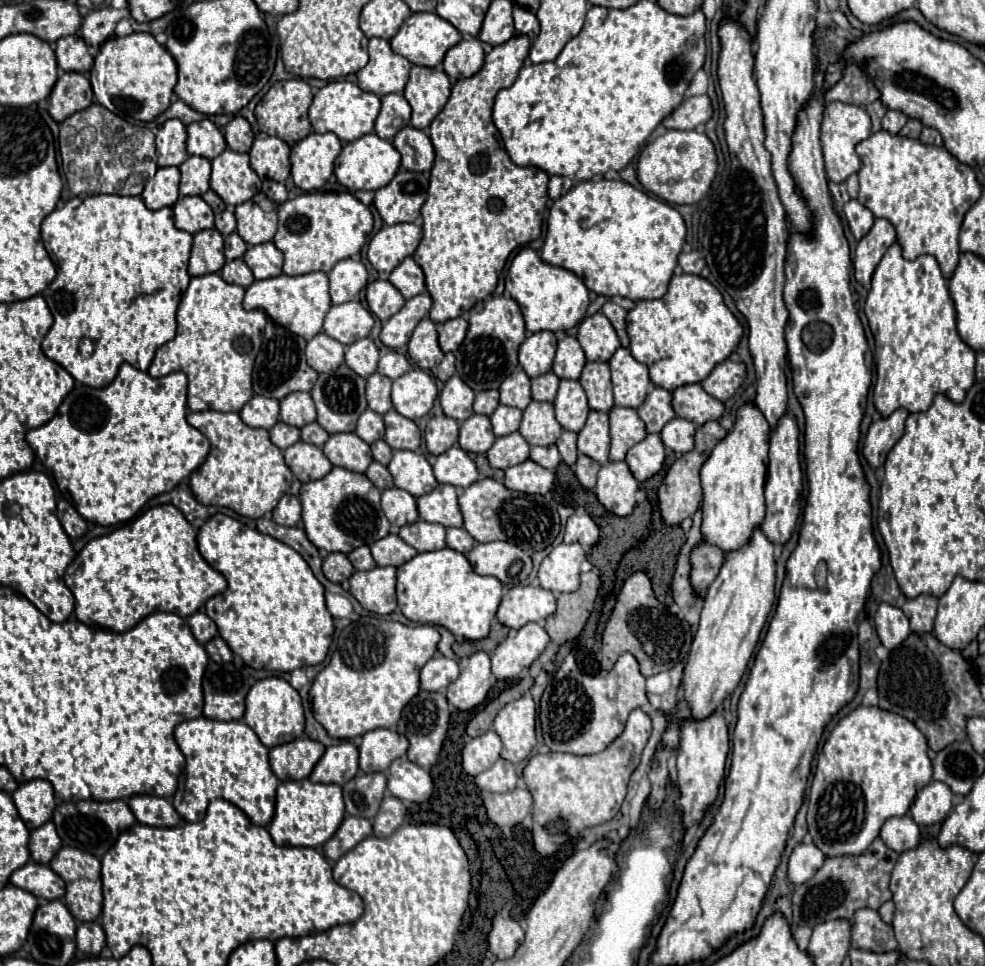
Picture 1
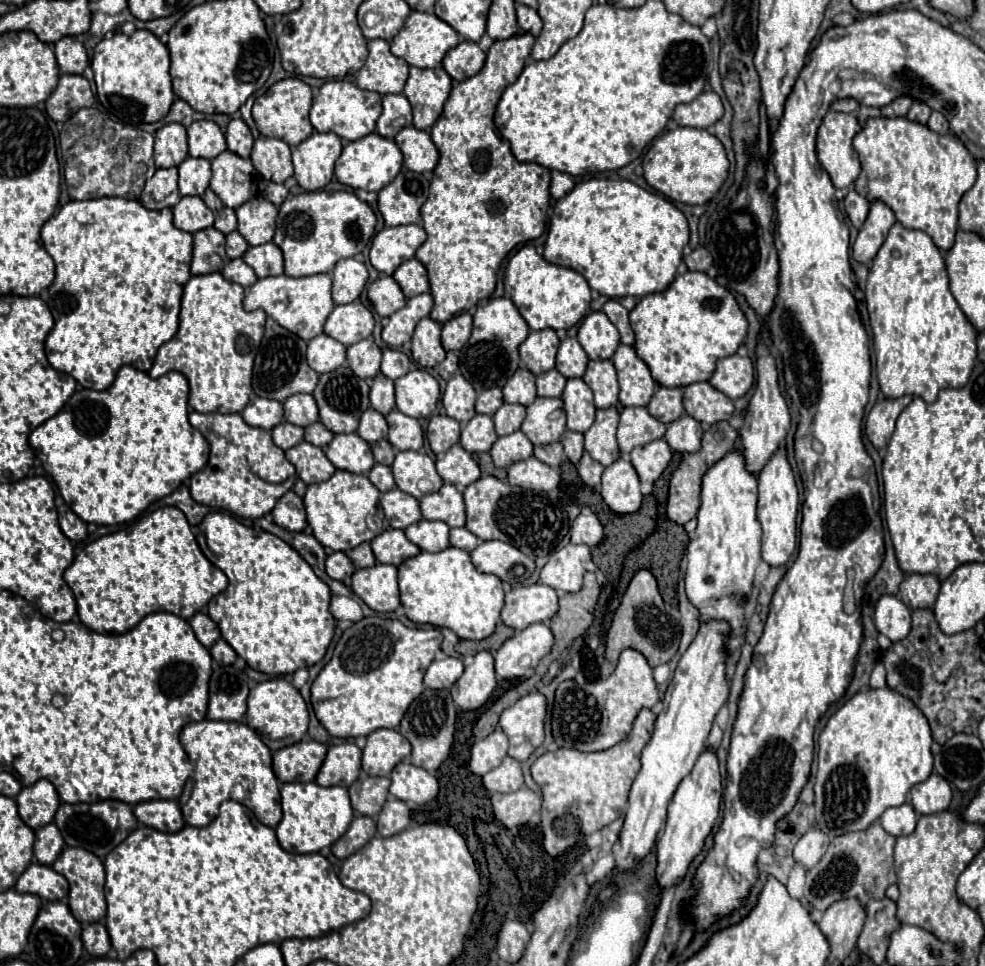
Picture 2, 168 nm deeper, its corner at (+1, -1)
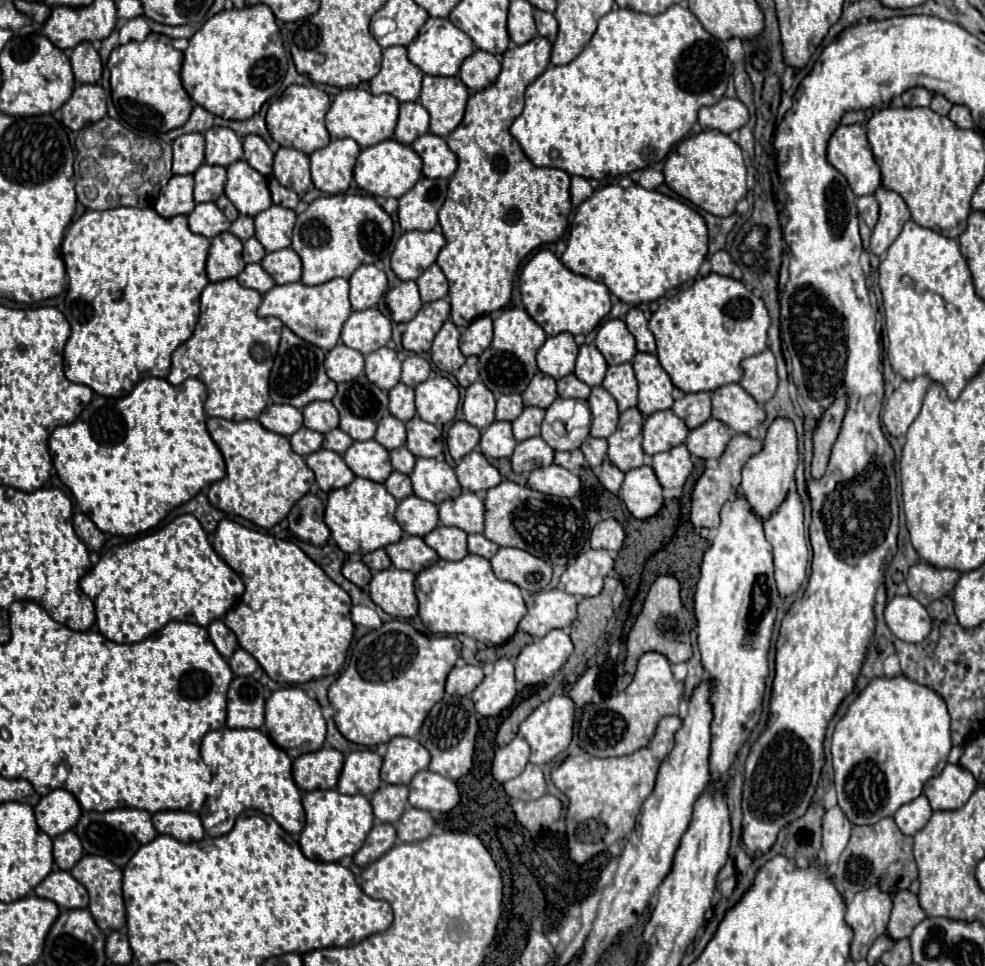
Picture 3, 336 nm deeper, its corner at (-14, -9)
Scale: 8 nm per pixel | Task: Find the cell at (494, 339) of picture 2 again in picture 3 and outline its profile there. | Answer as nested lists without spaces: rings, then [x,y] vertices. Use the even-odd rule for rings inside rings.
[[[504,308],[502,316],[494,320],[494,340],[480,356],[480,378],[496,396],[510,392],[522,394],[538,372],[536,352],[544,344],[544,340],[544,330],[528,316],[524,308]]]

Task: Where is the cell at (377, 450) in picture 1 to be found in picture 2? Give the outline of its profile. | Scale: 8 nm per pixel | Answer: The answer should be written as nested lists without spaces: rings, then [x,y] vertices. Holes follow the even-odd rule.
[[[379,440],[379,442],[371,444],[371,450],[373,450],[373,456],[375,456],[375,460],[379,464],[385,464],[385,466],[391,466],[393,464],[395,450],[393,450],[393,446],[387,440]]]

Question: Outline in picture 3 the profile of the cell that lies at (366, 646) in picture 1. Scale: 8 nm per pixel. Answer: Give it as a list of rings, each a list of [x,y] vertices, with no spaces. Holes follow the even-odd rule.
[[[400,620],[368,632],[352,650],[348,668],[328,688],[342,736],[364,746],[386,744],[394,736],[418,736],[430,708],[444,696],[444,682],[460,658],[460,648],[456,636],[424,636]]]

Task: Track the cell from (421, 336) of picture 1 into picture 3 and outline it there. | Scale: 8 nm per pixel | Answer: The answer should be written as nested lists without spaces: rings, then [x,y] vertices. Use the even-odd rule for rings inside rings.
[[[448,320],[440,332],[436,334],[434,342],[432,342],[432,362],[448,374],[456,374],[458,368],[466,362],[466,356],[460,352],[458,348],[458,340],[460,340],[460,332],[458,328],[452,324],[452,320]]]

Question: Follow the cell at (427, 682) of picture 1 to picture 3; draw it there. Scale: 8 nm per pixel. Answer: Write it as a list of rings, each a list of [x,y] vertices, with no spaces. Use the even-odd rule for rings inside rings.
[[[460,664],[460,666],[452,668],[452,672],[448,674],[448,678],[446,678],[446,692],[448,694],[466,696],[480,684],[480,680],[484,680],[482,666]]]

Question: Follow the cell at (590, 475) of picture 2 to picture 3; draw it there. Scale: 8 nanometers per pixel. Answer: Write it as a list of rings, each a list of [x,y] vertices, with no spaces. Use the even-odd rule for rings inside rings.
[[[606,458],[604,464],[602,464],[602,468],[600,468],[600,472],[598,472],[598,478],[600,478],[600,482],[602,482],[602,486],[604,486],[606,490],[610,490],[612,494],[618,494],[622,482],[624,482],[624,472],[618,470],[618,468]]]

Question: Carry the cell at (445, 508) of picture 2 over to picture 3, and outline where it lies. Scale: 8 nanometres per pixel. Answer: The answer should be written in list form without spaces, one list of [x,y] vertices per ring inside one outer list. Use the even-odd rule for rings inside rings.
[[[462,492],[458,498],[444,500],[438,506],[438,512],[444,526],[462,528],[466,534],[478,534],[484,530],[484,500],[474,492]]]

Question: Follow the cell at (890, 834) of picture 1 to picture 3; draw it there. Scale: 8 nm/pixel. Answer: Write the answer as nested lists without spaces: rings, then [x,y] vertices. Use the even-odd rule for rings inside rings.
[[[920,794],[916,800],[900,806],[898,812],[894,814],[894,820],[904,834],[914,836],[920,828],[924,828],[924,824],[930,820],[930,816],[932,816],[932,808],[928,804],[928,798],[924,794]]]

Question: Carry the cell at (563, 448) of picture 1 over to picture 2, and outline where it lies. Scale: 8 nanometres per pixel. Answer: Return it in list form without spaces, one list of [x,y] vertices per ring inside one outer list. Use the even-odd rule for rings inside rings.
[[[567,430],[567,432],[563,432],[563,436],[561,436],[561,444],[563,444],[565,456],[567,456],[573,464],[577,464],[579,458],[581,458],[581,454],[583,454],[583,434]]]

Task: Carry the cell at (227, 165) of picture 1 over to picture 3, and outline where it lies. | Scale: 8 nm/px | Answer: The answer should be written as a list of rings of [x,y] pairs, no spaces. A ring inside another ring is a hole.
[[[238,160],[228,166],[228,182],[224,194],[236,206],[236,210],[246,216],[256,216],[258,212],[272,206],[266,176],[248,166],[246,160]]]

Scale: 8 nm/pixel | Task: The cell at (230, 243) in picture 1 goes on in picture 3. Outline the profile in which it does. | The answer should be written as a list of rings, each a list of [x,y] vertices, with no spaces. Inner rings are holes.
[[[248,238],[244,242],[244,262],[246,264],[260,262],[264,256],[266,256],[266,250],[264,250],[264,246],[256,238]]]

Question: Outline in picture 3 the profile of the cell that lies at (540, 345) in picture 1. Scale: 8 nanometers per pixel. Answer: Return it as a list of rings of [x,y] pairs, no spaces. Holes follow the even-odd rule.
[[[564,332],[546,338],[546,342],[536,354],[536,362],[544,374],[552,376],[554,380],[560,380],[574,372],[576,356],[578,356],[578,346],[574,342],[574,336]]]

